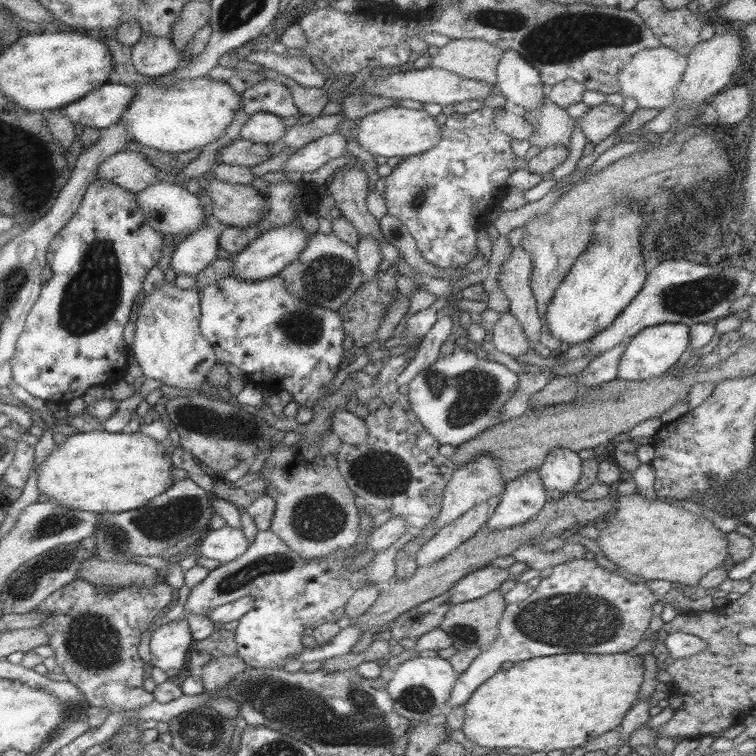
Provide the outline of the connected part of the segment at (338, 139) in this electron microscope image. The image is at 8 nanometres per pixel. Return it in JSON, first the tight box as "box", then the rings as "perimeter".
{"box":[281,132,348,173],"perimeter":[[[339,132],[324,135],[299,148],[291,158],[288,158],[281,171],[301,173],[317,171],[329,160],[344,156],[347,140],[348,138]]]}

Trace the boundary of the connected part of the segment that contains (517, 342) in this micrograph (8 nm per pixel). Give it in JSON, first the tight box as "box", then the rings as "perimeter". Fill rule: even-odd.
{"box":[491,311,530,358],"perimeter":[[[511,311],[501,312],[500,320],[491,327],[493,344],[501,353],[510,354],[513,358],[519,358],[530,350],[530,342],[524,335],[524,330],[519,320]]]}

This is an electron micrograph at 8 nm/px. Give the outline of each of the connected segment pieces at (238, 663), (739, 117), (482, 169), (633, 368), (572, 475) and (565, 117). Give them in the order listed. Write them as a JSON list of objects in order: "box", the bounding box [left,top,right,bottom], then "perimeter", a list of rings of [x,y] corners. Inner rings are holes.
[{"box":[198,655,246,692],"perimeter":[[[239,655],[221,656],[208,661],[198,673],[202,678],[204,689],[215,692],[224,688],[230,680],[242,674],[246,668],[246,662]]]},{"box":[706,85,752,127],"perimeter":[[[731,85],[713,99],[709,99],[706,105],[713,106],[718,112],[718,122],[735,127],[752,111],[752,97],[747,86]]]},{"box":[383,105,516,268],"perimeter":[[[484,105],[478,110],[473,110],[470,114],[457,114],[454,112],[452,116],[448,117],[446,124],[441,126],[442,137],[440,137],[440,141],[438,141],[434,147],[423,153],[406,157],[401,164],[399,163],[393,166],[392,174],[387,176],[386,190],[383,195],[384,201],[386,201],[387,213],[399,218],[407,226],[408,232],[417,242],[418,250],[422,253],[424,259],[434,266],[462,268],[470,262],[475,255],[480,254],[477,246],[478,231],[481,229],[482,225],[485,224],[488,216],[495,209],[495,206],[510,193],[506,179],[516,170],[516,156],[514,152],[512,152],[512,138],[503,134],[500,130],[497,130],[494,125],[495,114],[502,112],[502,110],[505,110],[504,106],[493,108]]]},{"box":[618,322,690,381],"perimeter":[[[666,322],[657,326],[650,326],[632,337],[624,354],[618,363],[618,379],[629,381],[648,380],[663,375],[671,370],[680,360],[680,356],[688,348],[690,341],[690,327],[685,324]]]},{"box":[539,447,583,492],"perimeter":[[[564,447],[548,451],[539,474],[547,492],[573,492],[574,485],[580,479],[583,460],[578,453]]]},{"box":[523,98,575,148],"perimeter":[[[548,98],[538,110],[526,110],[523,118],[536,130],[535,136],[531,138],[532,144],[540,148],[556,144],[570,145],[575,120],[568,115],[567,109],[560,108]]]}]

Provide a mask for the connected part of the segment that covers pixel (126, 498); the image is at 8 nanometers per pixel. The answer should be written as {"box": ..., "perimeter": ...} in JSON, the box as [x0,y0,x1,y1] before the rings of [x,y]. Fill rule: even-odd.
{"box":[38,428,174,513],"perimeter":[[[97,428],[91,432],[78,432],[66,436],[64,443],[55,445],[52,453],[38,465],[38,490],[46,494],[50,500],[58,502],[60,506],[72,510],[84,510],[93,513],[112,513],[134,510],[144,506],[148,501],[164,494],[164,491],[174,483],[171,454],[166,454],[163,442],[142,433],[124,433],[118,431],[110,433]]]}

